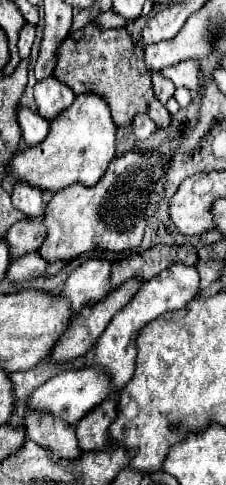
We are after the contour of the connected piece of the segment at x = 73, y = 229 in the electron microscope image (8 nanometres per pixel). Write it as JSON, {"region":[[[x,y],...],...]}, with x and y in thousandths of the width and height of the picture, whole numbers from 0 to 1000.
{"region":[[[704,305],[642,318],[553,313],[491,330],[482,351],[412,388],[314,379],[288,392],[261,392],[217,416],[190,449],[217,482],[173,515],[181,528],[208,540],[305,540],[394,515],[562,515],[615,507],[642,462],[659,445],[695,441],[730,396],[739,338],[748,326],[721,326]]]}

